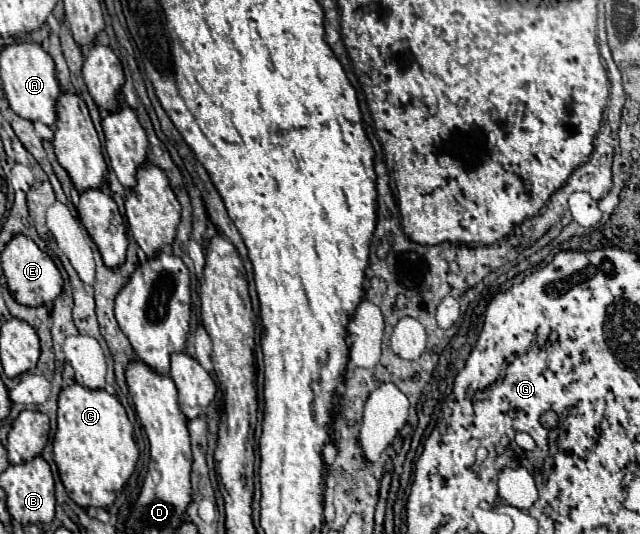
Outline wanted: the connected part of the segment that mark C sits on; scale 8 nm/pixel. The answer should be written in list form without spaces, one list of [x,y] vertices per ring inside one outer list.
[[[80,383],[64,387],[58,395],[58,431],[54,435],[54,461],[60,471],[60,479],[80,507],[102,507],[106,509],[116,499],[114,489],[124,489],[128,477],[134,473],[138,461],[138,447],[134,443],[134,427],[126,417],[122,403],[104,389],[88,389]]]

